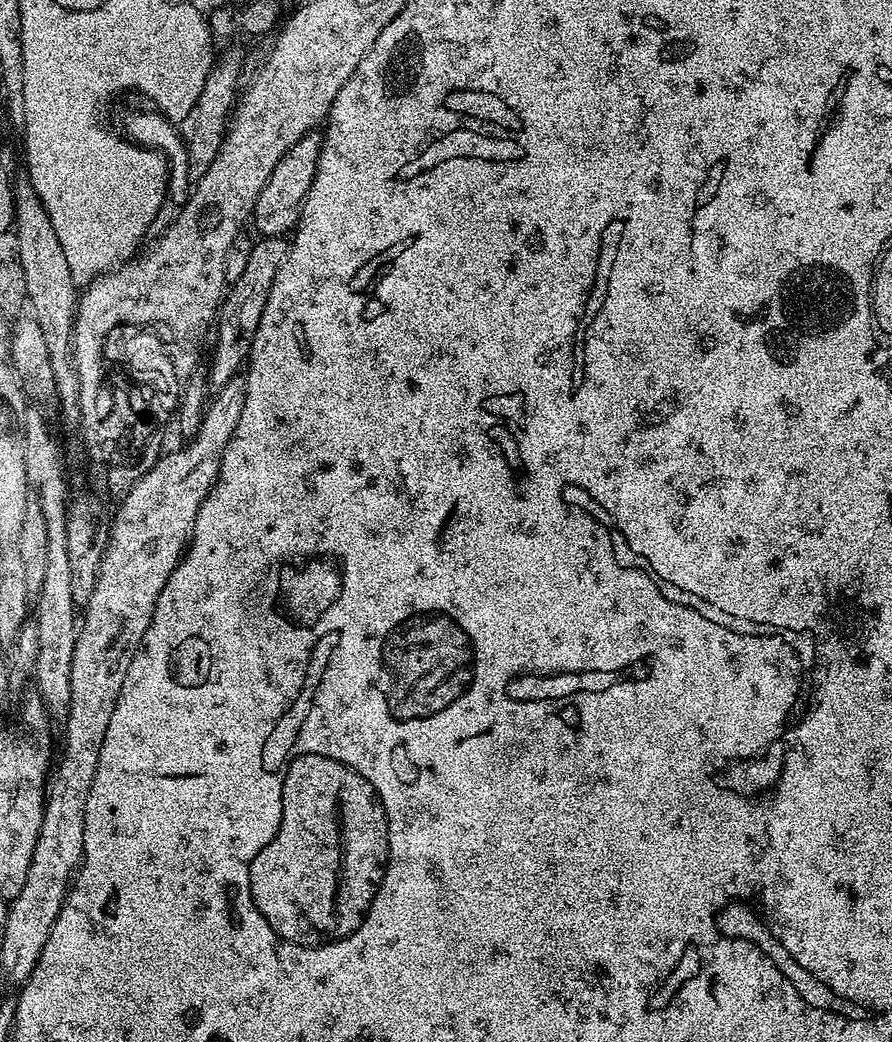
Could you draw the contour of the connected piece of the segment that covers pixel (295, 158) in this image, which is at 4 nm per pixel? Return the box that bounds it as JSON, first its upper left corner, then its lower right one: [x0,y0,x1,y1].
[250,131,321,237]

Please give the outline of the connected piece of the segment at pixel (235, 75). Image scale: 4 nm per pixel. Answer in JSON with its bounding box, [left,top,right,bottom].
[179,48,244,182]

